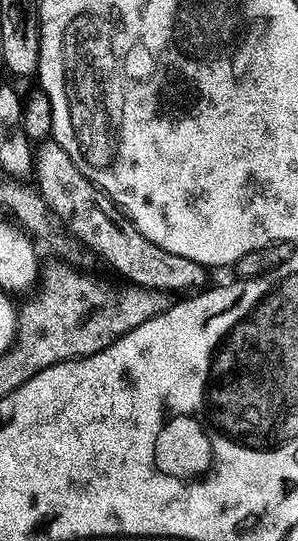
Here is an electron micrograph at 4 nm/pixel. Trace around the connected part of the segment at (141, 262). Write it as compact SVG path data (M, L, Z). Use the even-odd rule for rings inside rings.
M52 139L40 142L35 149L36 188L49 205L49 210L58 222L74 238L101 252L101 257L117 273L122 273L126 282L142 285L144 289L163 291L170 295L189 295L206 288L206 266L195 263L195 259L183 259L171 251L163 251L151 239L147 239L135 228L120 207L102 189L92 185L71 163L71 155Z

